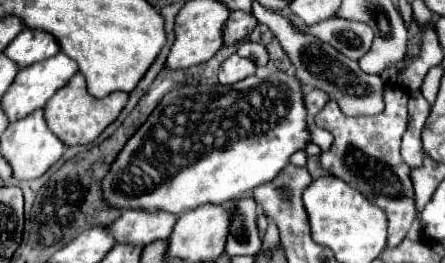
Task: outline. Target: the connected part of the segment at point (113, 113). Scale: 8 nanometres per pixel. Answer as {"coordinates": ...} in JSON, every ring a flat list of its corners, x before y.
{"coordinates":[[77,73,59,93,55,93,45,105,45,121,65,145,85,145,95,141,123,111,129,95,123,91,115,91,103,99,95,99,87,93,87,83,81,73]]}

